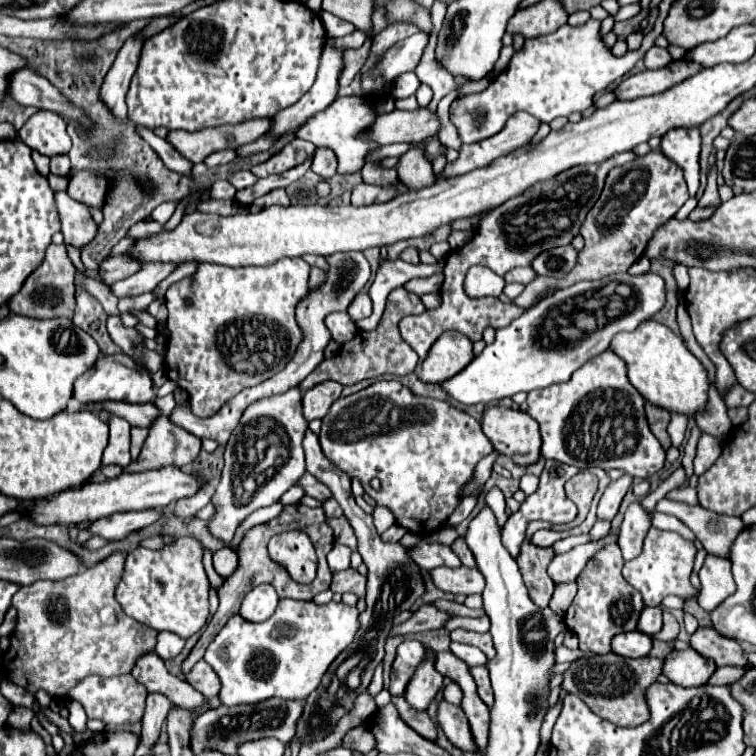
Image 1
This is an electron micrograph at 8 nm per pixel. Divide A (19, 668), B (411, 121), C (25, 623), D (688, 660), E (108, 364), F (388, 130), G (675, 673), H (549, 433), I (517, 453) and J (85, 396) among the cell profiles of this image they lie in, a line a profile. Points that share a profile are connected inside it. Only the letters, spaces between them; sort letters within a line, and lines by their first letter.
A C
B F
D G
E J
H
I

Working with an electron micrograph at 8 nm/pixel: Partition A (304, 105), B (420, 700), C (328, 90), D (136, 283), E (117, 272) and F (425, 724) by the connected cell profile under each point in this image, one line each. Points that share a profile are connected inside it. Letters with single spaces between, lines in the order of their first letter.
A C
B
D
E
F

